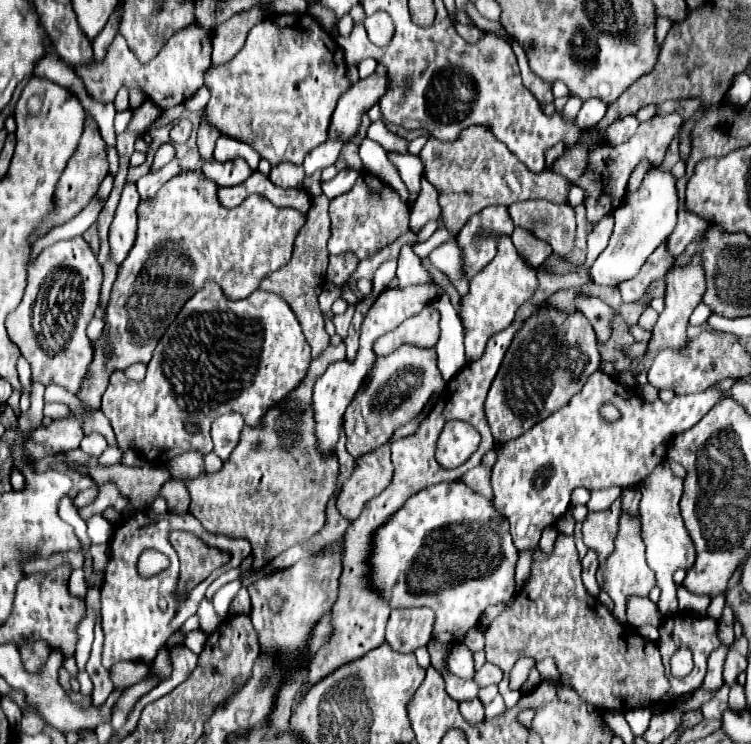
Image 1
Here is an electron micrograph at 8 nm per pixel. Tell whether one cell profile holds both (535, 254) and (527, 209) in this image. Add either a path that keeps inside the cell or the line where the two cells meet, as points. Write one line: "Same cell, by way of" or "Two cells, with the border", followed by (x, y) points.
Two cells, with the border (515, 227), (521, 226), (526, 228), (526, 230), (532, 230), (538, 238), (548, 242), (553, 251)

